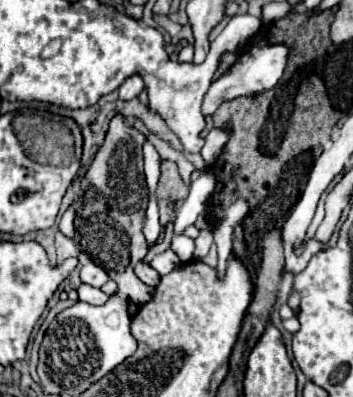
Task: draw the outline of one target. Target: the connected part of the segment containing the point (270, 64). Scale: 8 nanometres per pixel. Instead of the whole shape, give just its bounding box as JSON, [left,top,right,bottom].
[202,36,290,116]

